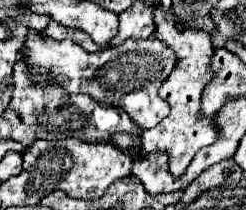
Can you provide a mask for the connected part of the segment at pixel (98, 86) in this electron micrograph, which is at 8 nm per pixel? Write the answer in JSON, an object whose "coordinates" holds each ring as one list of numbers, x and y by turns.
{"coordinates":[[30,30,20,54,28,64,32,82,58,84,66,94,90,94,96,102,126,110,128,116,144,130,154,128,168,114,168,104,158,96,158,88,172,72,176,56,164,42,154,36,146,40,128,40,120,46,90,54,74,42,42,38,40,32]]}

